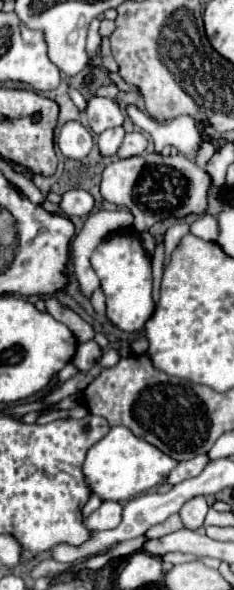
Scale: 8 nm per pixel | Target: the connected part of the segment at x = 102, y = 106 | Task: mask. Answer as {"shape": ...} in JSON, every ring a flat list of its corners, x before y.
{"shape":[[93,95,87,105,87,119,93,133,103,133,109,127,117,127,123,123,123,113,115,99]]}

